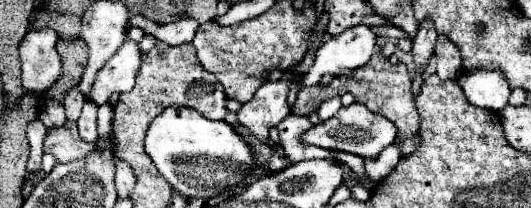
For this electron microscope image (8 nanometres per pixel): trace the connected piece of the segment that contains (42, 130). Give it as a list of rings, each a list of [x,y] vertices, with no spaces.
[[[36,118],[30,122],[26,128],[27,138],[30,144],[29,162],[27,162],[27,170],[37,174],[41,172],[41,163],[43,152],[43,142],[47,134],[47,129],[44,124]]]

